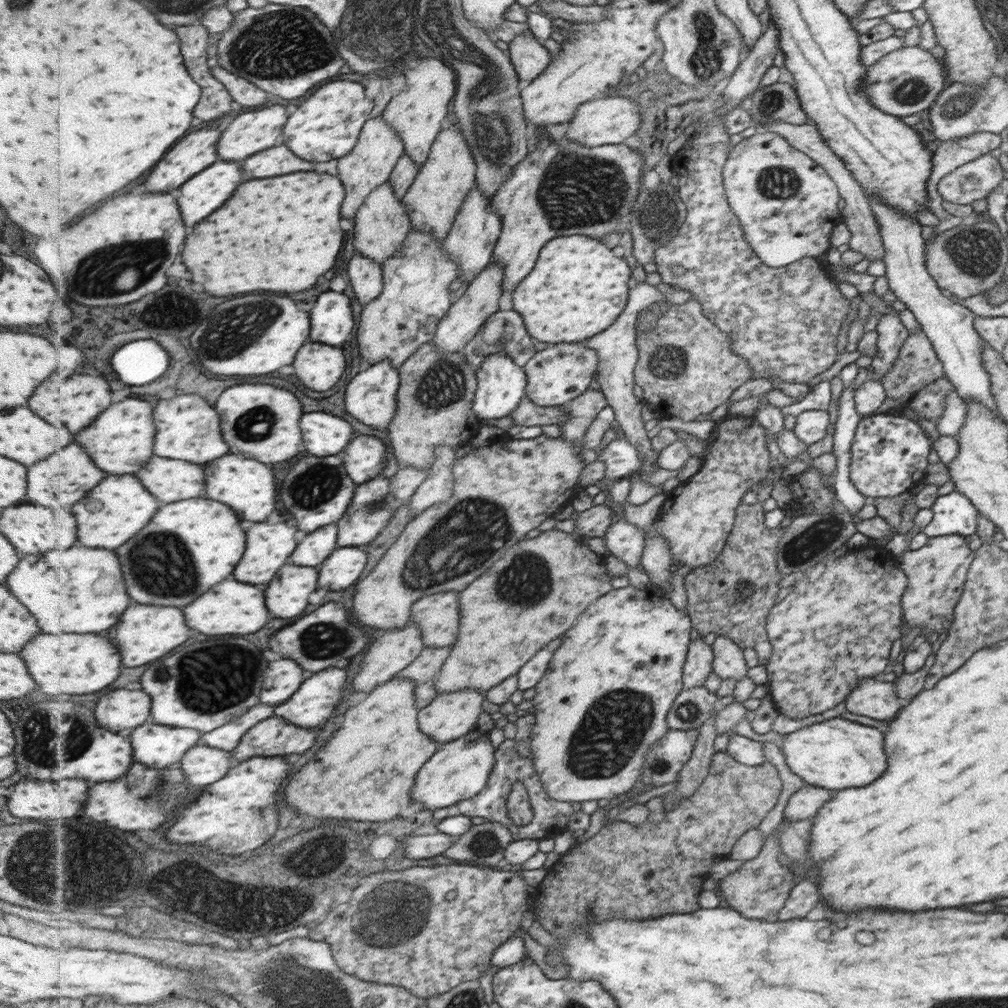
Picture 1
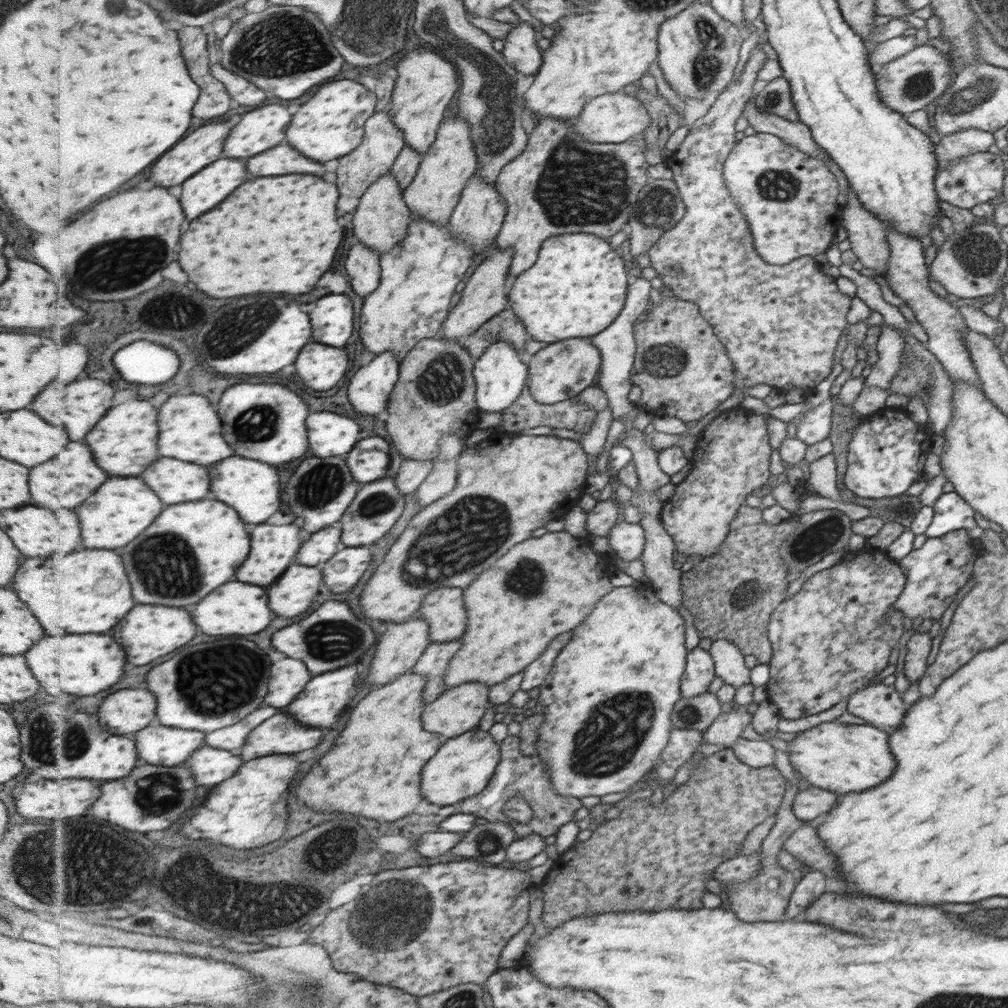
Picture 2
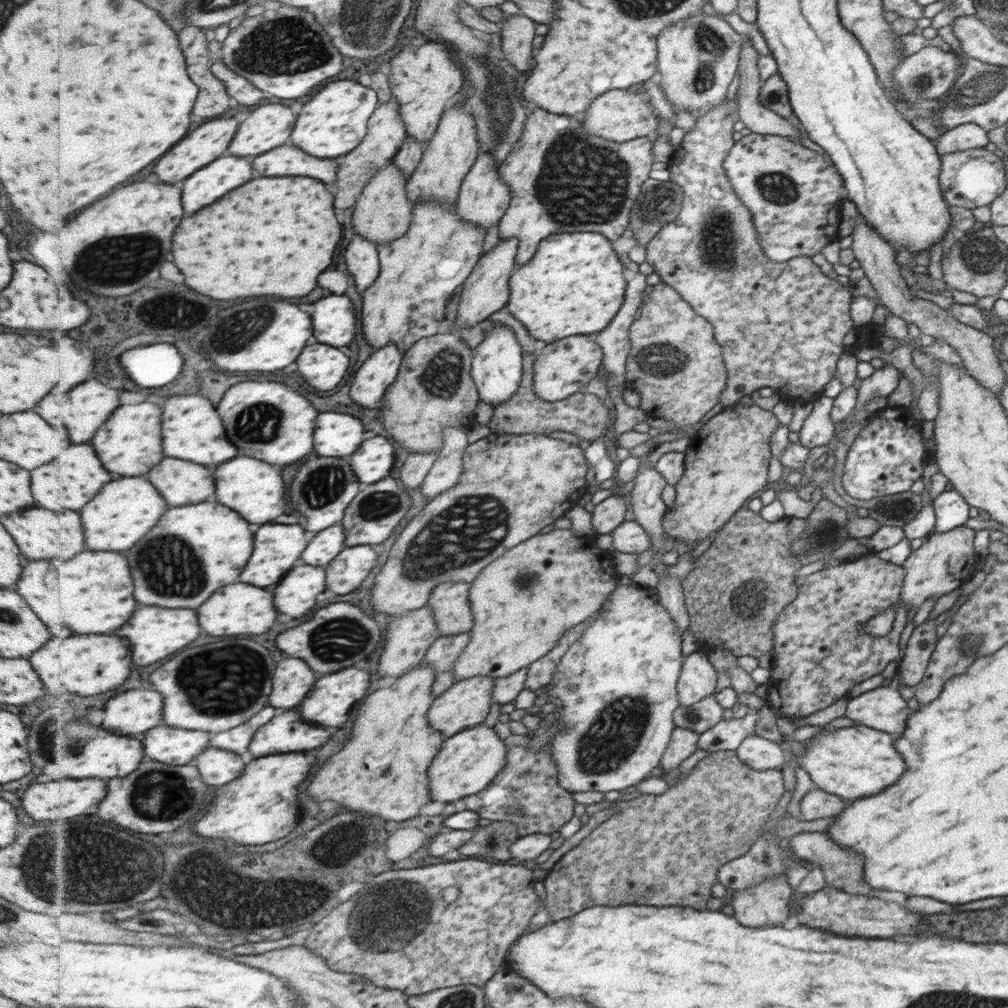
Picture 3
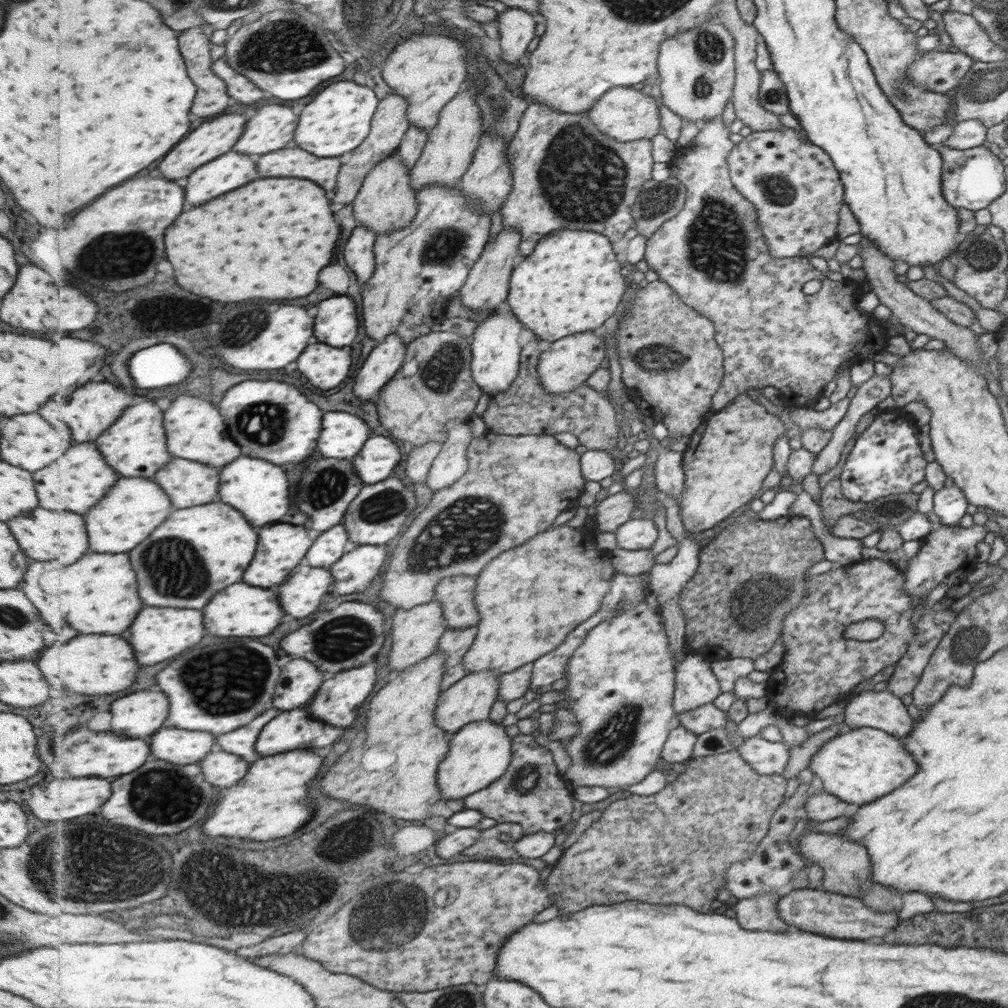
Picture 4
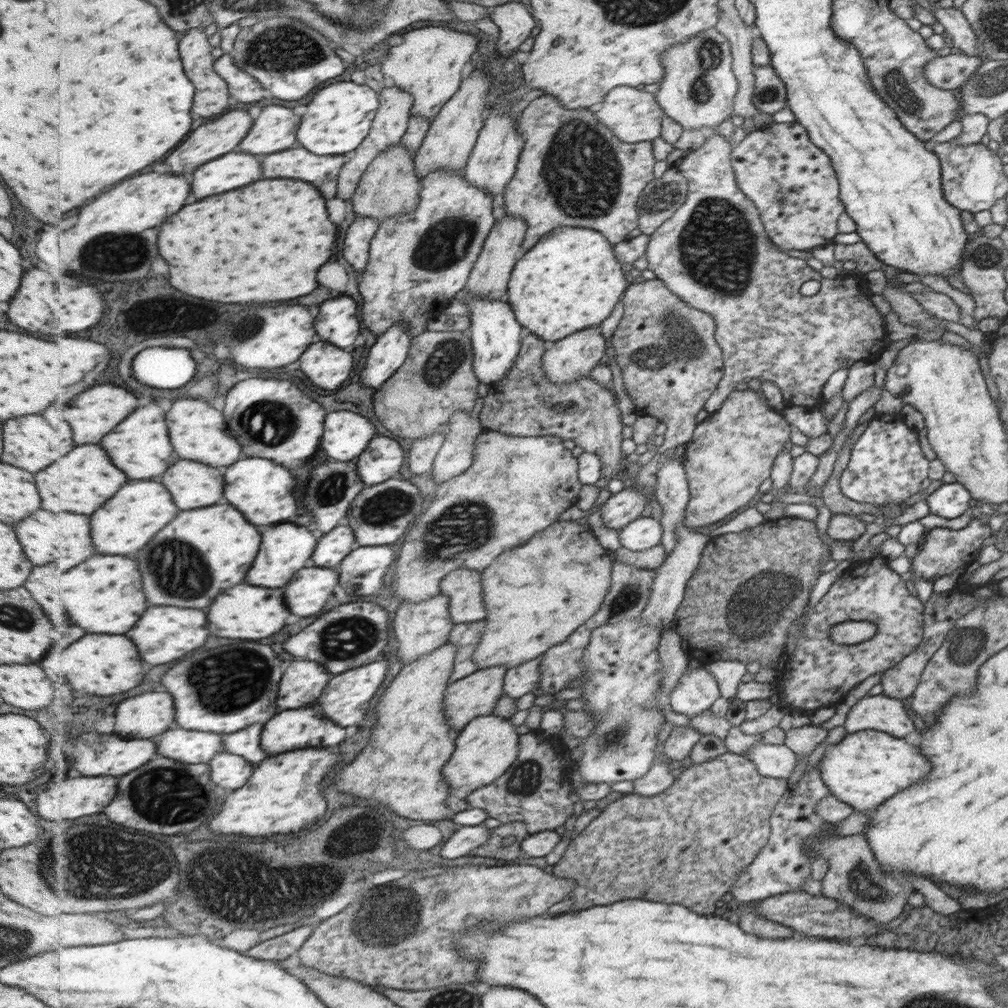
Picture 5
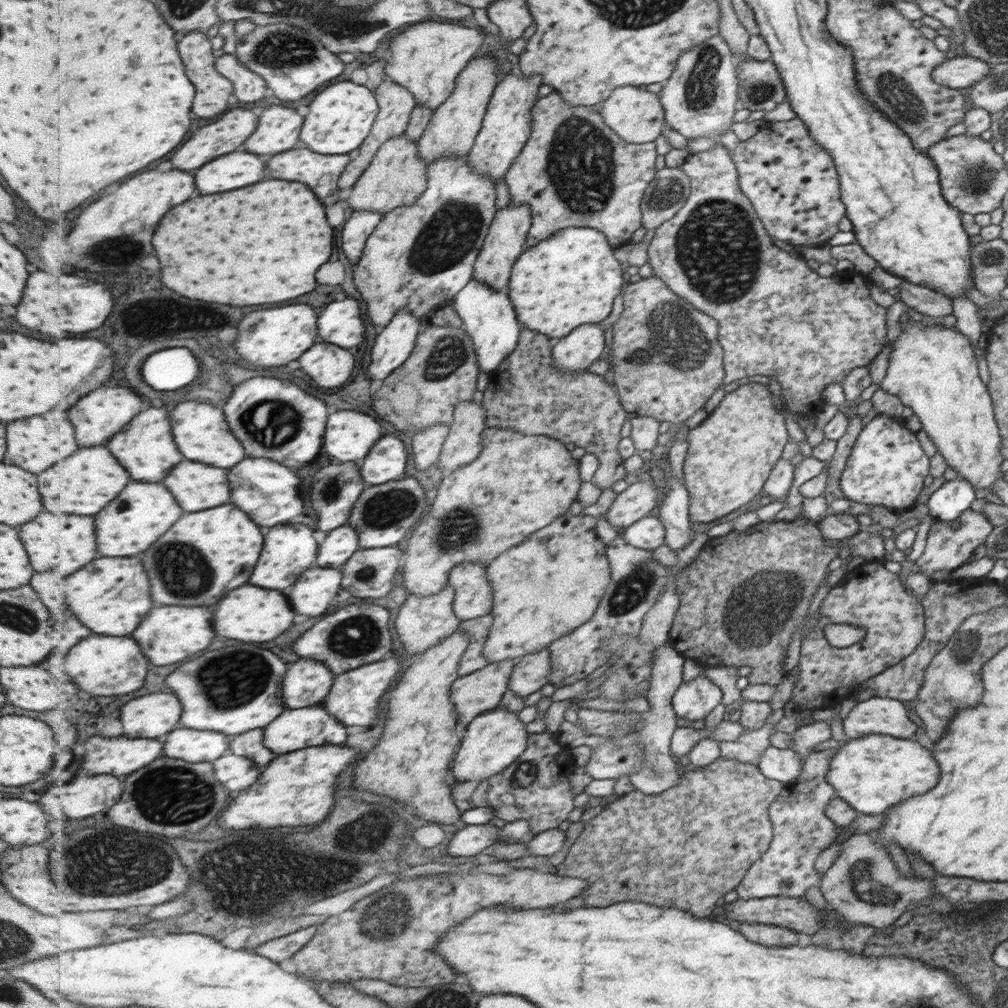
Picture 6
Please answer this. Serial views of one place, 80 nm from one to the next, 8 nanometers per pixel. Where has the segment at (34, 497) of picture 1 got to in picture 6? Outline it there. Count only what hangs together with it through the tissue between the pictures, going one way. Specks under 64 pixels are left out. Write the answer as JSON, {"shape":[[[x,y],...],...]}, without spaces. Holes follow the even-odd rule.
{"shape":[[[81,448],[65,464],[57,462],[37,476],[37,490],[43,498],[43,508],[51,514],[83,514],[93,516],[107,508],[131,482],[129,472],[105,448]]]}

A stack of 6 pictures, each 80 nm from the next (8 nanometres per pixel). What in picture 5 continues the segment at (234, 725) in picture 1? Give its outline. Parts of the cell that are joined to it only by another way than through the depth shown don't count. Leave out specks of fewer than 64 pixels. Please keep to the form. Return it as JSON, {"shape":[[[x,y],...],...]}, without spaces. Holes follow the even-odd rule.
{"shape":[[[255,724],[231,734],[224,734],[224,743],[227,744],[227,752],[237,754],[247,758],[249,762],[263,762],[267,758],[267,752],[261,748],[261,734],[263,734],[263,726]]]}

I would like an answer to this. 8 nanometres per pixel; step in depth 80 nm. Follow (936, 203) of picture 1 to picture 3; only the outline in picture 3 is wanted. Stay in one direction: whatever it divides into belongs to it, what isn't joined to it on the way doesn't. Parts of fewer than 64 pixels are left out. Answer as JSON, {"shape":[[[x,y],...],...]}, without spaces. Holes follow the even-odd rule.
{"shape":[[[963,123],[947,129],[937,138],[939,154],[981,148],[987,144],[987,131],[975,123]]]}

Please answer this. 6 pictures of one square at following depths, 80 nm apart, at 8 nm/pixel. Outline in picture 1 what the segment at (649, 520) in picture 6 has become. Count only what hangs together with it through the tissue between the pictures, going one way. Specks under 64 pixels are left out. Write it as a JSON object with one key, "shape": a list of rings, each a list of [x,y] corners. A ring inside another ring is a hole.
{"shape":[[[616,519],[604,537],[610,555],[620,558],[626,566],[639,566],[646,549],[646,534],[642,528],[623,519]]]}

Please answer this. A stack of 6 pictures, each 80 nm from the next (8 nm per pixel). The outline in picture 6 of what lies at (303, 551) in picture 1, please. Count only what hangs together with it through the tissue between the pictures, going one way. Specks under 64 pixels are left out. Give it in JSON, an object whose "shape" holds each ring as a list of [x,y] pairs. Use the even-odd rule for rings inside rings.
{"shape":[[[341,526],[327,534],[319,549],[319,562],[321,568],[339,568],[361,548],[358,530],[352,526]]]}

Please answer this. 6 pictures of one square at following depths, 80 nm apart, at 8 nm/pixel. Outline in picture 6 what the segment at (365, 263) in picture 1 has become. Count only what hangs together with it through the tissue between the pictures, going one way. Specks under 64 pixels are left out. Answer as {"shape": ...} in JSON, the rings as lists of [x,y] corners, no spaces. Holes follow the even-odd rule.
{"shape":[[[354,211],[343,230],[343,252],[351,258],[351,260],[360,261],[369,236],[373,235],[377,226],[384,218],[379,212],[359,212]]]}

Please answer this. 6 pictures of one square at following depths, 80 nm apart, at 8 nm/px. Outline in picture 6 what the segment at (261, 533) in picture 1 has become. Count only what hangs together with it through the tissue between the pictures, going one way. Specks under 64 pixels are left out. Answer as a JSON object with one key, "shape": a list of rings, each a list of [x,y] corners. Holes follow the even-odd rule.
{"shape":[[[301,524],[301,528],[295,526],[277,526],[267,532],[267,542],[263,548],[263,558],[259,560],[259,566],[255,566],[255,572],[251,576],[251,584],[263,586],[269,590],[285,590],[293,586],[303,572],[313,568],[320,545],[315,538],[315,530]]]}

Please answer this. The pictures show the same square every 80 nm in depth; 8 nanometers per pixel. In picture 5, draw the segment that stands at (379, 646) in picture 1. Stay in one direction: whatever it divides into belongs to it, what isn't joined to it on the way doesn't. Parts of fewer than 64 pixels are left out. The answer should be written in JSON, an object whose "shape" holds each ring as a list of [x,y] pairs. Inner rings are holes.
{"shape":[[[439,593],[437,597],[423,602],[402,602],[394,618],[394,635],[399,642],[397,656],[405,664],[409,664],[418,658],[425,657],[426,654],[435,652],[450,640],[450,634],[455,625],[450,613],[449,595]]]}

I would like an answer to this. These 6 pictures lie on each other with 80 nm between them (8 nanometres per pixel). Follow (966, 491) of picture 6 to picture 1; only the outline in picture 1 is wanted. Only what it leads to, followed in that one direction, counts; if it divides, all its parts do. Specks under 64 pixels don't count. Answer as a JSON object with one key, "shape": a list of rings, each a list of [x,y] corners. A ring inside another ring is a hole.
{"shape":[[[951,492],[945,496],[939,496],[930,506],[932,510],[931,520],[921,529],[928,538],[958,534],[969,536],[976,533],[978,513],[970,503],[969,498]]]}

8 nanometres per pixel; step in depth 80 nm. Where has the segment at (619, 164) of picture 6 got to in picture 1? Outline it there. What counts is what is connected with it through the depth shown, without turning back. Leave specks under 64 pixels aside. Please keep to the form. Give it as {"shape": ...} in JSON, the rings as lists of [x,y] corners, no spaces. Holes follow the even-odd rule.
{"shape":[[[546,131],[538,133],[535,150],[514,166],[512,173],[493,196],[491,204],[491,208],[501,216],[503,224],[493,261],[504,266],[503,291],[513,290],[535,268],[541,248],[549,240],[573,234],[603,238],[622,229],[630,219],[634,203],[643,189],[641,172],[646,170],[643,166],[645,158],[631,146],[621,143],[590,147],[572,141],[566,134],[560,138],[553,138]]]}

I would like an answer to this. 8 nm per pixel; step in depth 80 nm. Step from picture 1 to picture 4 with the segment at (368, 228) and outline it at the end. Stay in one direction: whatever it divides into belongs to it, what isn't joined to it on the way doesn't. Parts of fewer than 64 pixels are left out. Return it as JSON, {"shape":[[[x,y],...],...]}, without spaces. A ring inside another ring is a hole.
{"shape":[[[398,152],[375,165],[366,176],[362,189],[353,202],[357,224],[369,227],[378,236],[403,230],[414,221],[419,211],[419,201],[412,182],[412,171]]]}

